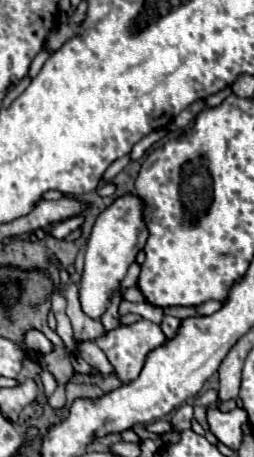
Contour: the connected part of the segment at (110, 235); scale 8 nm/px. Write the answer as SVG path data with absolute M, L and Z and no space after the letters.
M126 194L118 198L110 208L106 208L88 238L86 254L84 254L84 272L80 278L80 306L86 316L100 320L106 312L112 294L120 288L120 282L126 276L128 266L134 262L136 254L144 248L148 232L144 230L140 202L136 202L134 194Z

